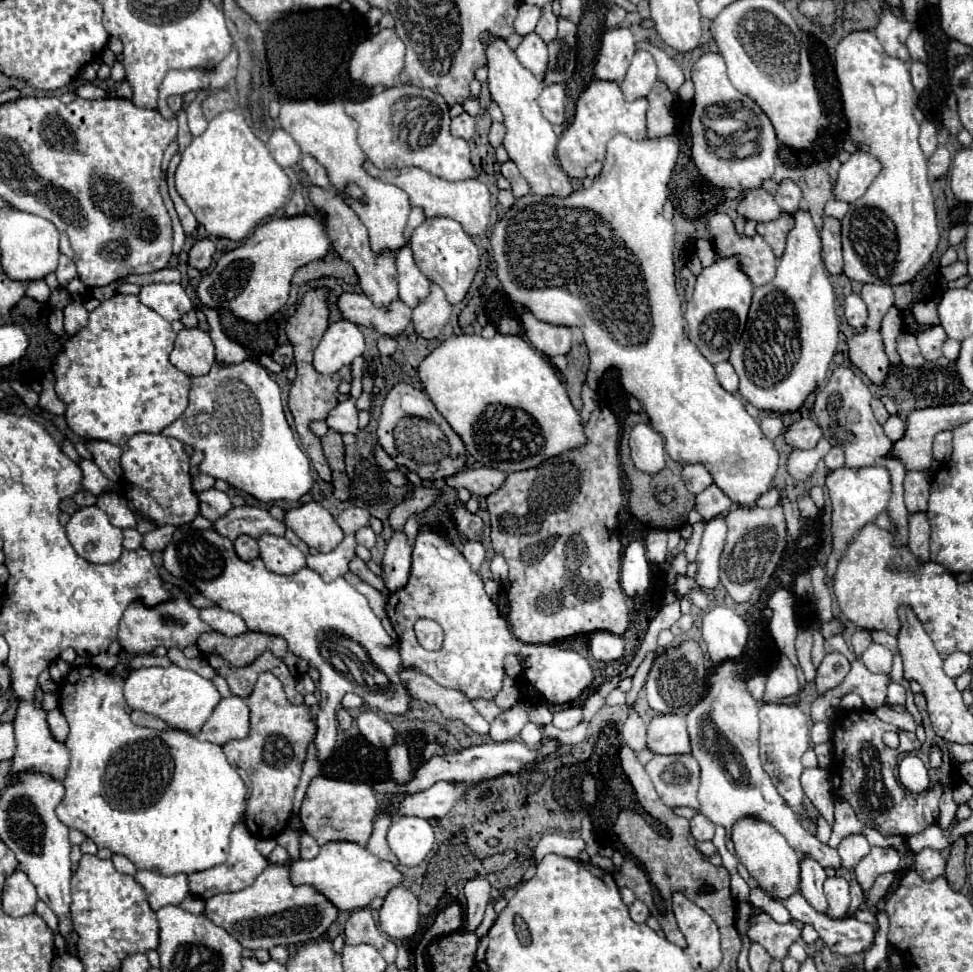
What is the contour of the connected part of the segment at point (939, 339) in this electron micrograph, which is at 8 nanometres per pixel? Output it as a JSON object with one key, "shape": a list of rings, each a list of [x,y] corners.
{"shape":[[[938,324],[938,326],[930,326],[926,328],[924,332],[918,334],[918,346],[922,350],[922,356],[926,360],[938,360],[942,356],[942,344],[946,340],[946,332],[944,328]]]}

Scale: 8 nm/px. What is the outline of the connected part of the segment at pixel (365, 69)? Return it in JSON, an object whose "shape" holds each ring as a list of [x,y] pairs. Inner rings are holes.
{"shape":[[[382,30],[356,46],[348,74],[368,88],[392,88],[404,68],[404,54],[406,48],[398,34],[394,30]]]}

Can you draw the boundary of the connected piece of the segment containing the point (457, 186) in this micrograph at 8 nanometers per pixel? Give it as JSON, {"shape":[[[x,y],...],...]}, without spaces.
{"shape":[[[366,164],[368,172],[382,180],[382,182],[390,182],[400,186],[402,190],[408,192],[412,206],[420,206],[424,208],[426,216],[434,218],[434,216],[448,216],[456,222],[460,222],[464,226],[464,230],[470,236],[480,236],[486,232],[488,222],[490,222],[490,192],[486,188],[486,184],[482,184],[480,180],[464,180],[464,182],[446,182],[442,178],[436,178],[432,174],[428,174],[426,170],[420,168],[400,168],[400,170],[378,170],[374,164]]]}

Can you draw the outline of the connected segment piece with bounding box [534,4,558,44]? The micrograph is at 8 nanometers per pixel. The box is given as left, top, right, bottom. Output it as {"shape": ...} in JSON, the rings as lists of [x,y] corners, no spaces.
{"shape":[[[546,4],[546,6],[542,6],[542,18],[534,32],[548,44],[556,38],[556,22],[558,22],[558,18],[552,14],[552,6]]]}

